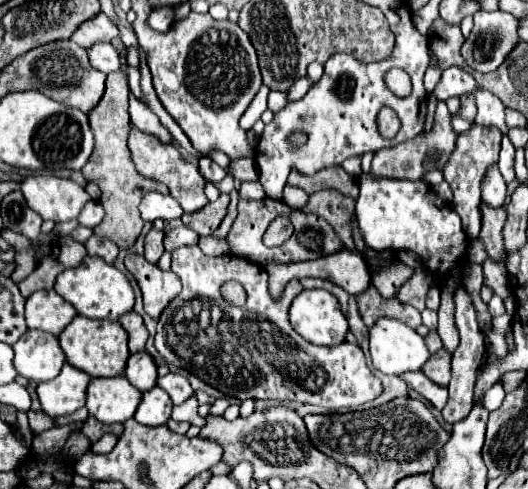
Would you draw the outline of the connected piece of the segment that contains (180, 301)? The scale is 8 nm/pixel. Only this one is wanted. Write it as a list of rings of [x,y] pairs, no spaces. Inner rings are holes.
[[[198,245],[178,247],[176,251],[172,251],[172,271],[180,275],[182,291],[162,311],[156,327],[156,349],[166,359],[166,363],[186,369],[188,373],[212,385],[226,397],[232,395],[238,401],[246,401],[248,397],[254,401],[256,399],[298,401],[298,403],[310,403],[310,405],[328,407],[333,411],[341,411],[356,409],[362,403],[368,403],[382,393],[382,381],[372,375],[372,371],[366,365],[366,357],[358,345],[344,341],[336,347],[318,347],[308,343],[292,329],[288,321],[288,309],[292,299],[302,291],[298,279],[292,279],[284,295],[278,301],[274,301],[272,295],[268,293],[266,287],[268,277],[262,265],[240,259],[238,255],[208,257],[200,251]],[[228,281],[238,281],[244,287],[246,303],[242,307],[222,303],[220,287]],[[246,351],[250,353],[256,369],[246,369]]]

